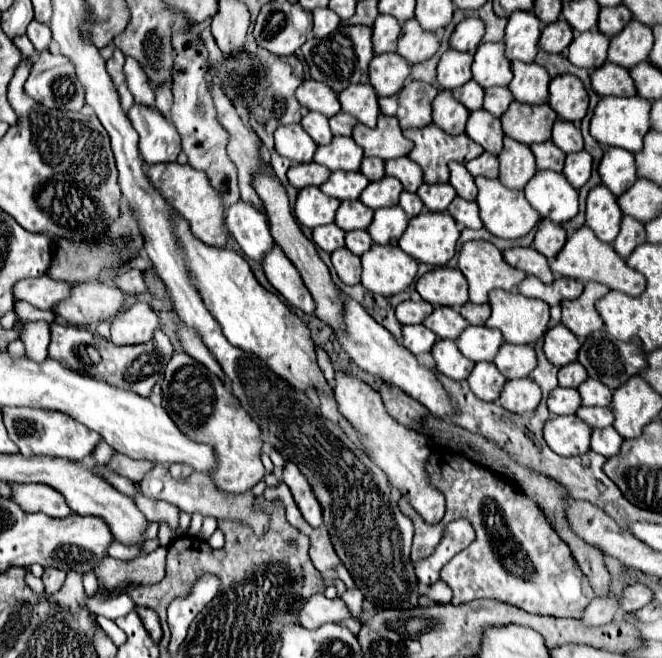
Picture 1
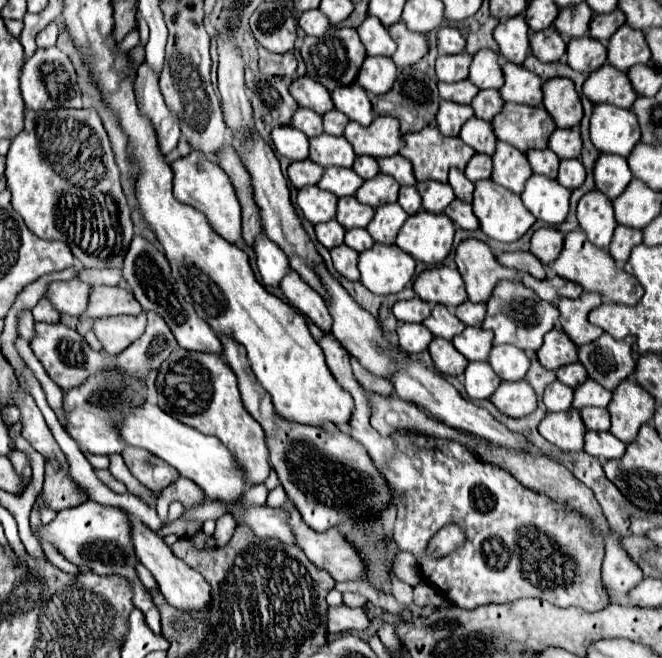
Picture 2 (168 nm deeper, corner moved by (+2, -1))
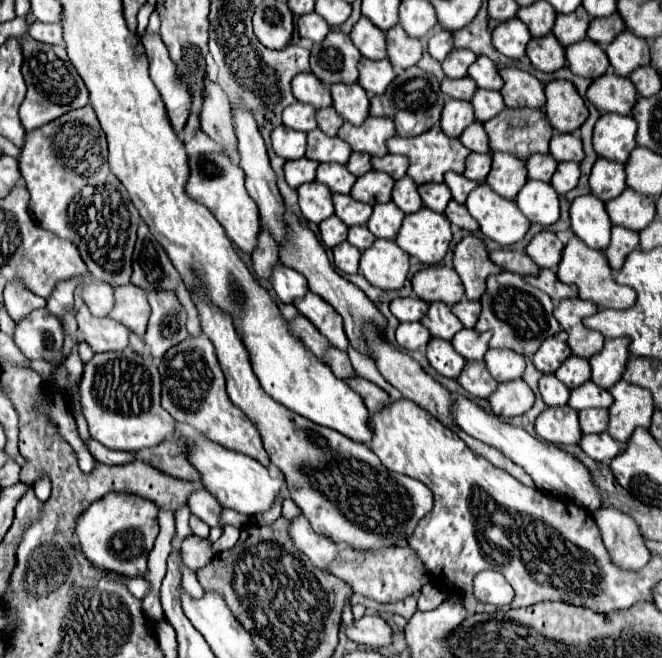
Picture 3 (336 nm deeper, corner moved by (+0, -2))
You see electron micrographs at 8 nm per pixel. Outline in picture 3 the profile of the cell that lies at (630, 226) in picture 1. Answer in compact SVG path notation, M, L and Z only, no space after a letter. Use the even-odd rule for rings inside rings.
M614 227L612 229L612 241L608 245L608 249L604 251L608 257L608 263L614 271L622 269L626 257L630 251L640 247L640 239L638 233L632 233L630 229L622 229L622 227Z

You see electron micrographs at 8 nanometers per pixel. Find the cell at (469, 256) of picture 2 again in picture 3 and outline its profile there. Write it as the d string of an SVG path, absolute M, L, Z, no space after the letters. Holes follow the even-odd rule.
M472 235L464 237L454 247L454 269L460 275L470 301L480 301L488 275L502 273L502 269L490 261L484 241Z

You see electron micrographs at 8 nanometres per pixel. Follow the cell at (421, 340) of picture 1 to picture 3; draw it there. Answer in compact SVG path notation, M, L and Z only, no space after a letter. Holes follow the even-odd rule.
M400 323L400 327L396 329L398 347L406 351L422 351L430 339L432 335L420 323Z

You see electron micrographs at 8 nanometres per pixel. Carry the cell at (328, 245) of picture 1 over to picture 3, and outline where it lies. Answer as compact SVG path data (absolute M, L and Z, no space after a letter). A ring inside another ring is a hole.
M336 215L320 223L320 235L326 247L336 247L338 243L346 241L346 233L348 233L348 227Z

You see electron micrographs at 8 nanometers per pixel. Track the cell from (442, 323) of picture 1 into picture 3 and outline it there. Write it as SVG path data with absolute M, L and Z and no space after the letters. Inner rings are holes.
M440 301L430 305L430 311L422 319L422 325L430 331L432 337L440 337L440 339L452 339L464 327L462 321L454 317L450 307Z

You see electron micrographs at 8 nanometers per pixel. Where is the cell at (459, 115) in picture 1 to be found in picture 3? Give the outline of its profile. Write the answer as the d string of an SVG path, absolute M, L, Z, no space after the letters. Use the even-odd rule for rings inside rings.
M450 99L444 105L444 113L440 117L440 127L448 137L460 137L462 131L474 121L474 109L468 101Z

